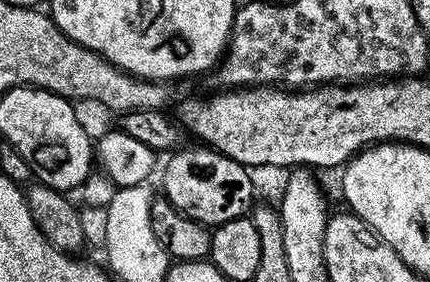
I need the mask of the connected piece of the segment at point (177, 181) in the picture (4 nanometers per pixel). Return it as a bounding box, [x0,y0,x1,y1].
[162,144,255,228]

